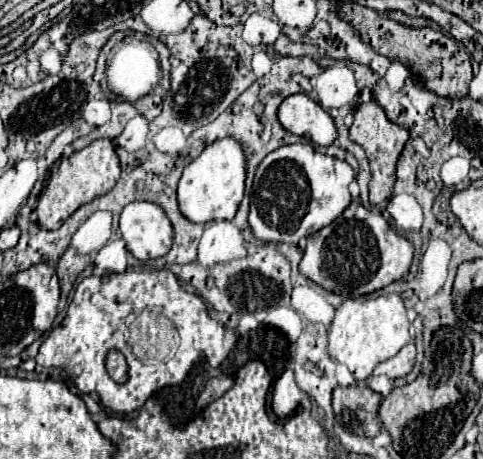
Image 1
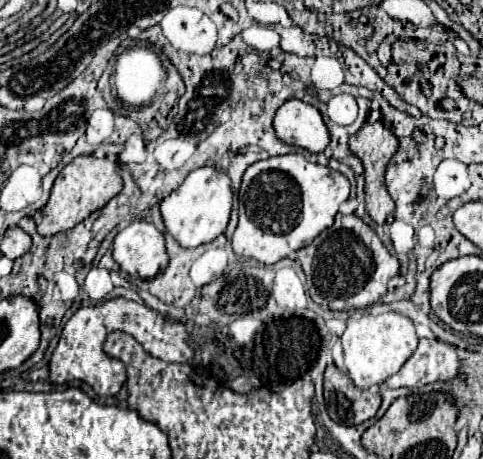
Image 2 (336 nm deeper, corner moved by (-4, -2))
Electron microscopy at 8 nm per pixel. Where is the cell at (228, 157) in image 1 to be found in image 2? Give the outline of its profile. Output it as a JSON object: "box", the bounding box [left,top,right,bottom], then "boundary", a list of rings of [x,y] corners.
{"box":[160,167,232,247],"boundary":[[[216,167],[194,169],[184,183],[160,203],[160,211],[166,231],[176,237],[180,245],[198,247],[208,243],[226,231],[232,211],[232,181],[226,171]]]}

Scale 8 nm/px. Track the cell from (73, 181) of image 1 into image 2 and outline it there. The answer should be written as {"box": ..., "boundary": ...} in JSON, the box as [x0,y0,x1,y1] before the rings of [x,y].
{"box":[38,155,122,237],"boundary":[[[92,155],[76,157],[56,177],[48,205],[42,209],[42,221],[38,225],[38,233],[44,237],[50,237],[60,231],[72,229],[74,225],[84,221],[90,213],[102,209],[120,191],[122,191],[122,177],[120,177],[116,163],[108,159],[92,157]]]}

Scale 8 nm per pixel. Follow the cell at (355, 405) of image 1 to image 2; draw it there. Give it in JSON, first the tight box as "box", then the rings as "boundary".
{"box":[324,365,380,425],"boundary":[[[328,365],[324,373],[324,399],[328,415],[340,425],[360,425],[372,419],[380,407],[380,395],[360,389],[336,365]]]}

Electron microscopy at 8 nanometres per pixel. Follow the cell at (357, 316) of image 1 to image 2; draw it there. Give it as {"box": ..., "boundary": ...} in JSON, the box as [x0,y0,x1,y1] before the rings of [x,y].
{"box":[340,311,418,389],"boundary":[[[362,311],[358,315],[352,315],[346,321],[346,331],[340,337],[344,347],[344,359],[346,359],[346,371],[352,377],[354,385],[360,389],[368,389],[372,385],[384,383],[390,375],[394,375],[408,357],[416,351],[418,335],[414,331],[414,325],[408,317],[400,313],[368,313]]]}

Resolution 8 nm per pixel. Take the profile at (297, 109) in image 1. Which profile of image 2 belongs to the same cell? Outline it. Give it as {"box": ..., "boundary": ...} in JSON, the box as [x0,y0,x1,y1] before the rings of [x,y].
{"box":[274,99,330,153],"boundary":[[[290,99],[276,111],[274,131],[284,143],[312,153],[324,151],[330,143],[330,133],[320,111],[300,99]]]}

